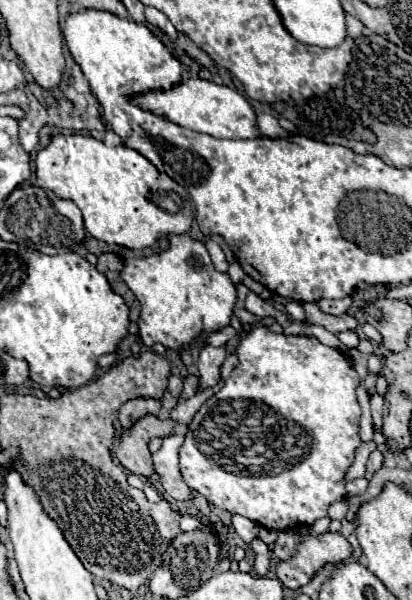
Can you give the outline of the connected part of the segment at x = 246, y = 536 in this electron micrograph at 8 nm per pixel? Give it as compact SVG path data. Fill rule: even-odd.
M232 516L232 526L236 530L236 534L246 542L246 546L250 546L250 542L258 536L258 530L260 530L260 524L244 518L244 516Z

